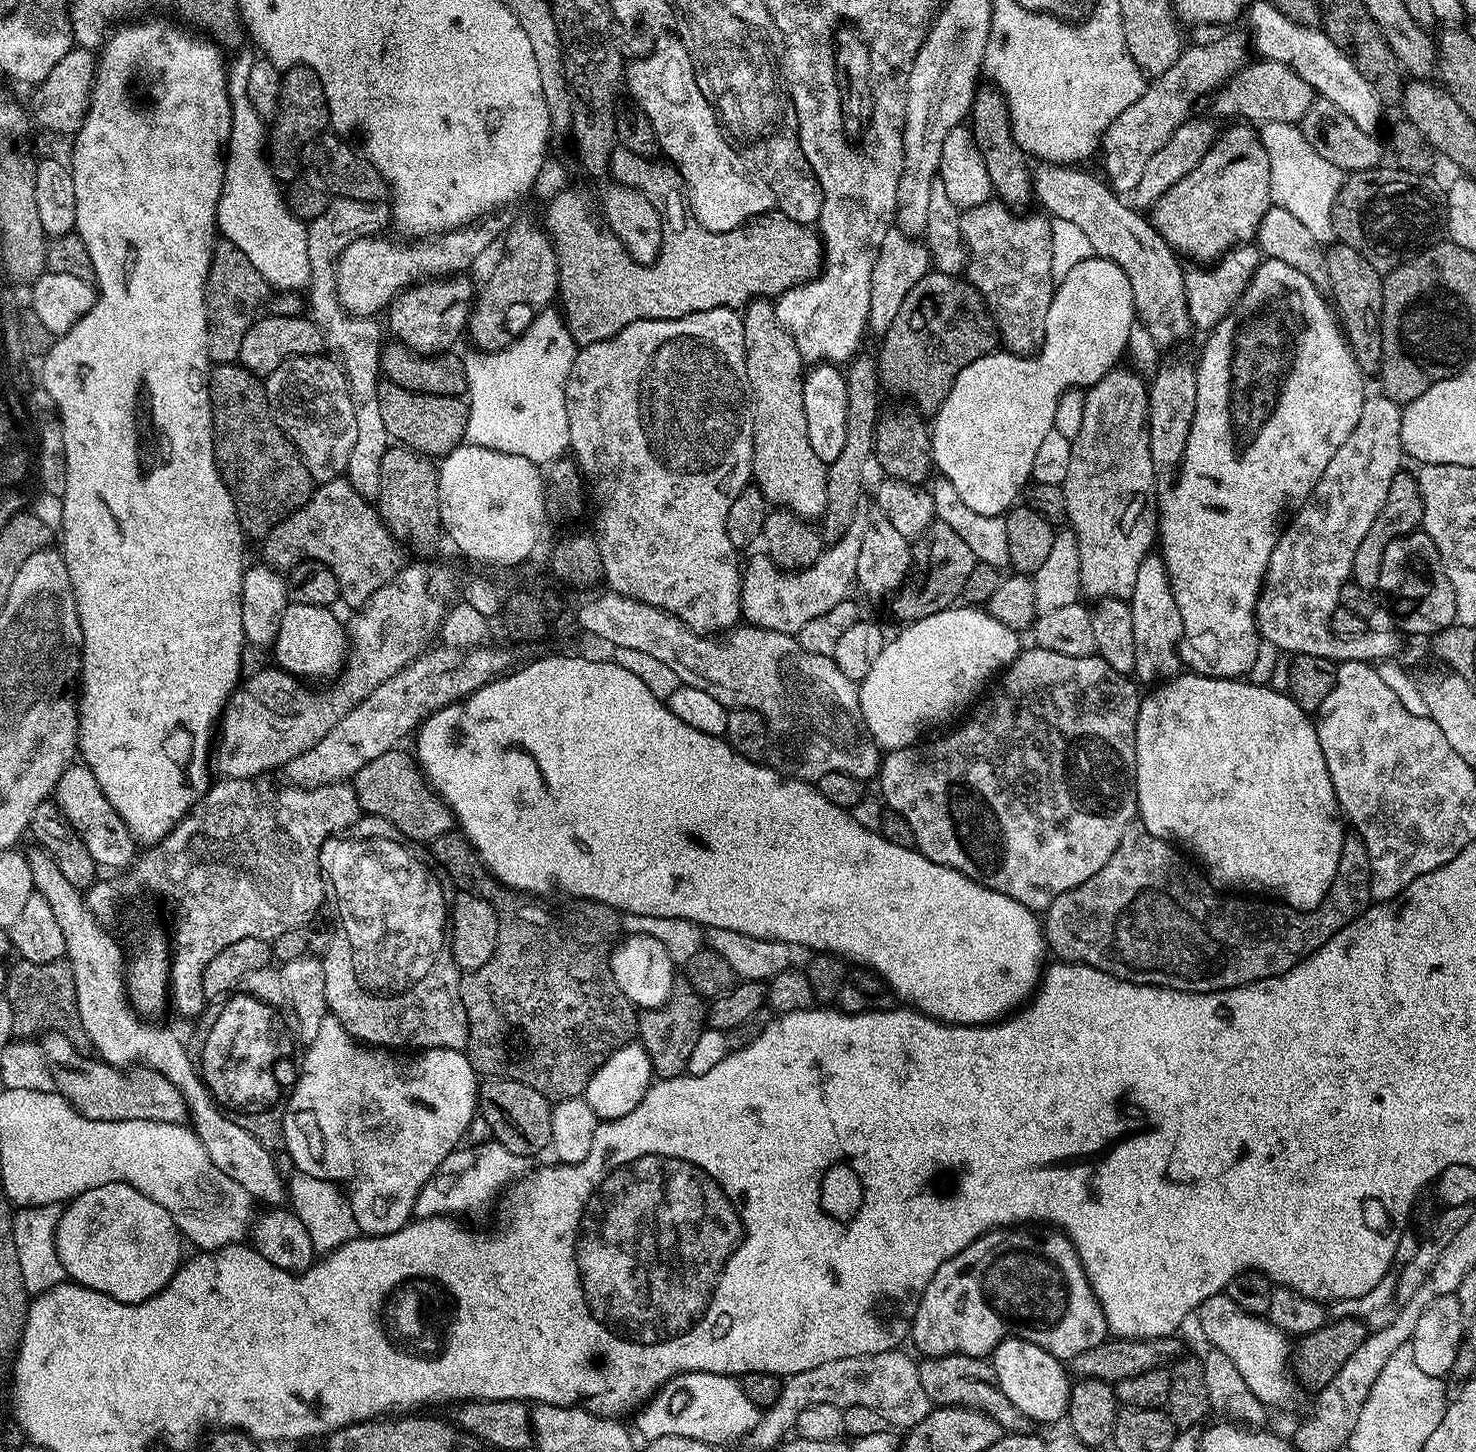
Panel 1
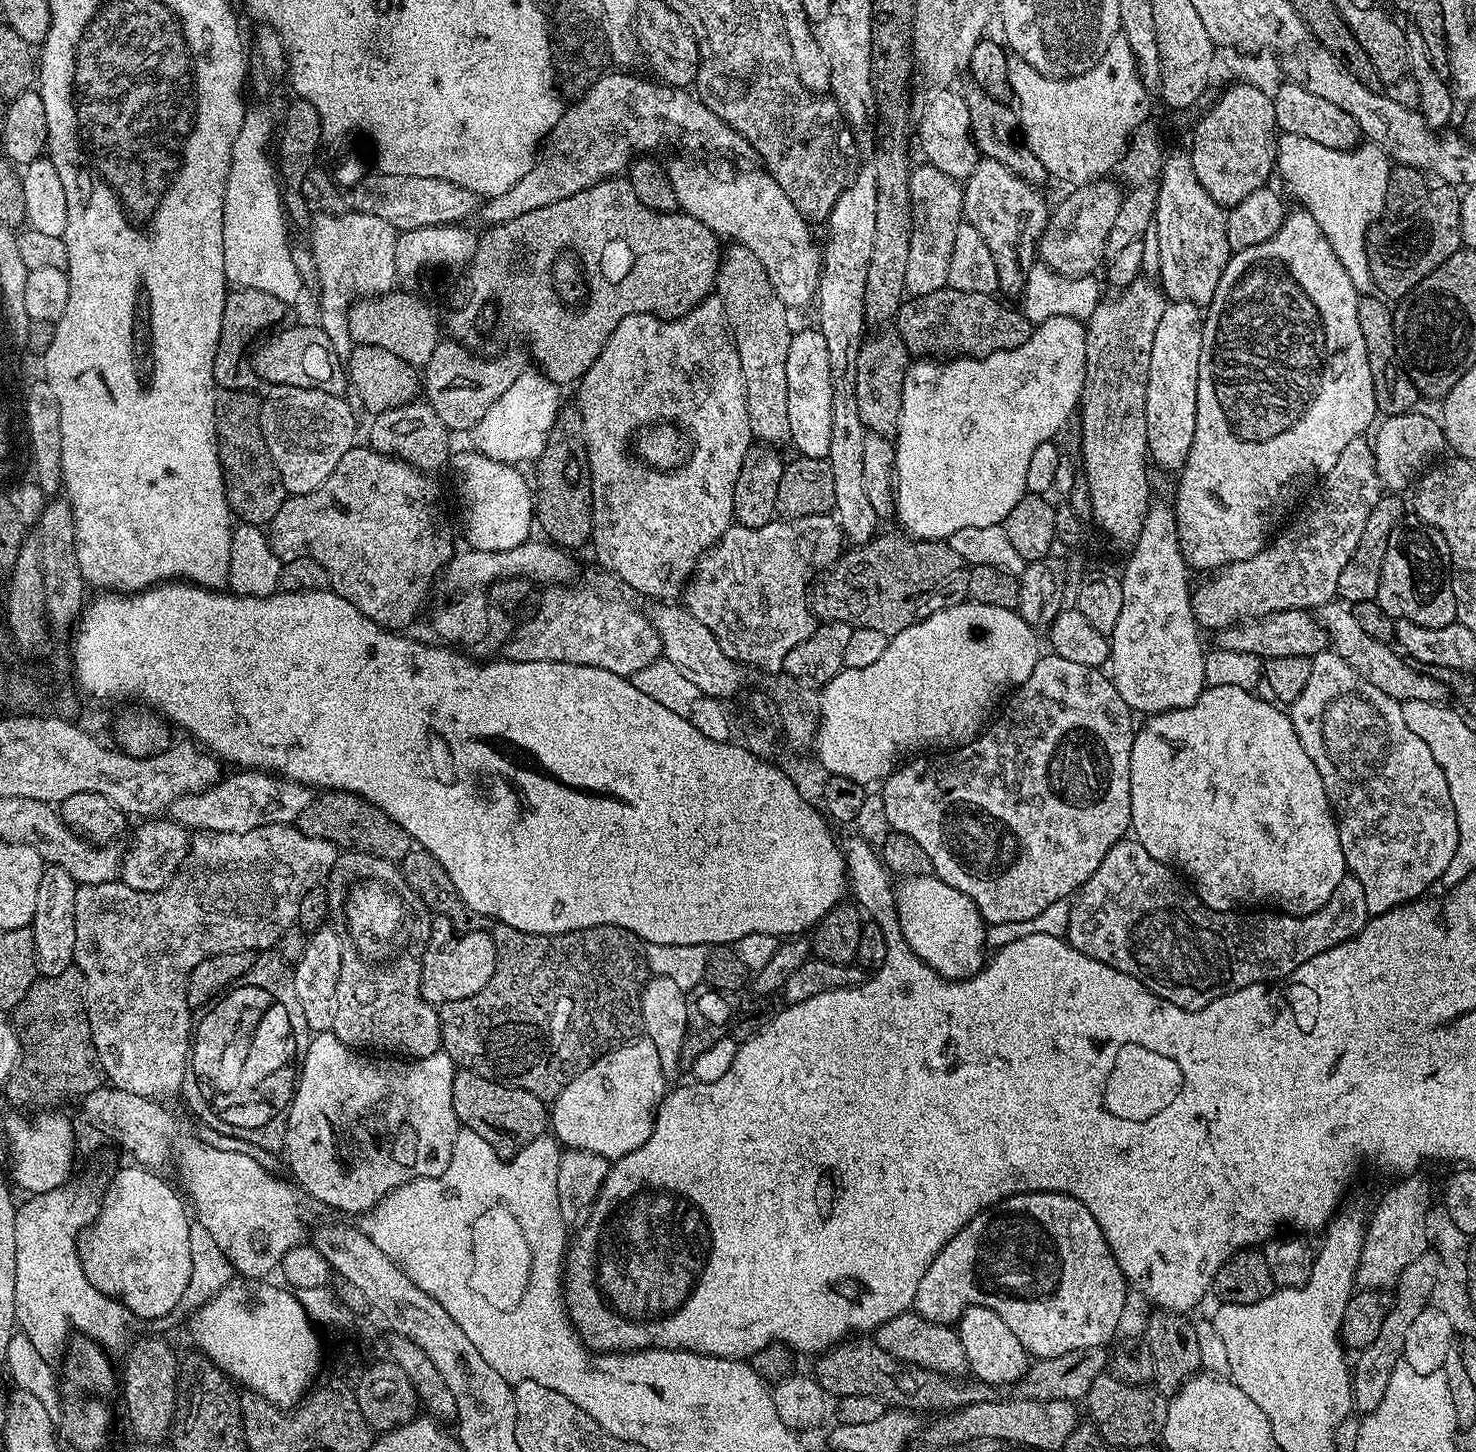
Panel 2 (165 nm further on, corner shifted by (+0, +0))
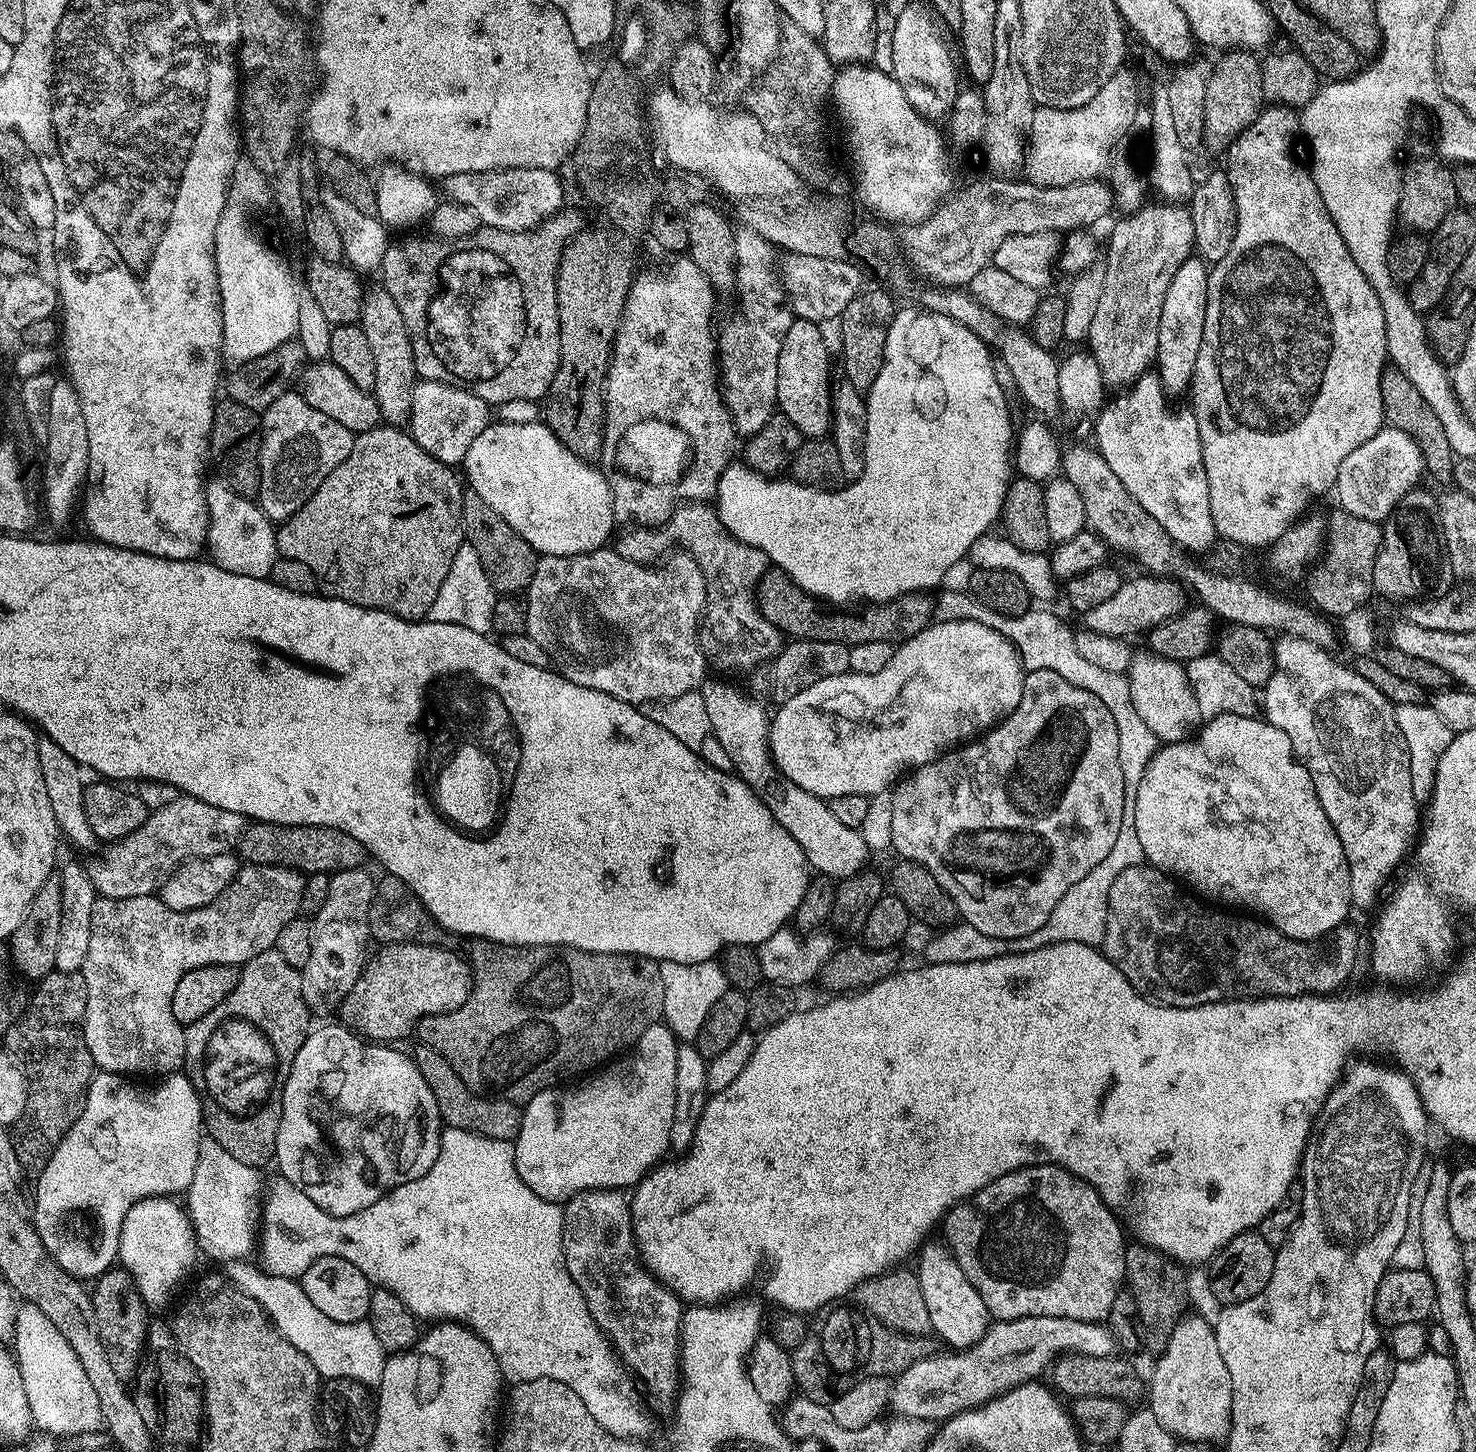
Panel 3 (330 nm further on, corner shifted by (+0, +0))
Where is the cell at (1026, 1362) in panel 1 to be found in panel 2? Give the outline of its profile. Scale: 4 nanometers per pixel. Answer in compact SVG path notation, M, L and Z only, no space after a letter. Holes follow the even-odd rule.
M982 1306L967 1308L958 1321L958 1333L965 1350L967 1371L975 1379L993 1386L1012 1386L1023 1378L1030 1363L1029 1354L1022 1342L1018 1342L1018 1334L1014 1334L1014 1330L1010 1330L1010 1326L1006 1326L1006 1322L994 1314L994 1310Z

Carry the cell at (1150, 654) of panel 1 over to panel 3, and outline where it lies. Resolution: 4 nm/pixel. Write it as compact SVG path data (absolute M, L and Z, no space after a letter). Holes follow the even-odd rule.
M1150 652L1137 653L1129 664L1127 677L1131 711L1157 741L1176 743L1189 739L1197 731L1204 717L1198 707L1196 690L1183 663Z

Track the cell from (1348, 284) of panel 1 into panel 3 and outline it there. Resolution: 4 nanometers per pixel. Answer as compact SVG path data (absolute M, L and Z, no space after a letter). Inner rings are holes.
M1395 366L1385 367L1380 376L1380 385L1382 386L1385 421L1391 427L1410 434L1410 438L1415 440L1424 458L1424 471L1429 477L1432 475L1438 483L1451 485L1453 483L1454 457L1450 450L1450 442L1446 442L1446 433L1442 431L1442 422L1438 422L1438 417L1434 415L1434 410L1430 410L1426 398L1422 398L1422 394L1414 386L1414 382L1410 378L1406 378L1406 374Z

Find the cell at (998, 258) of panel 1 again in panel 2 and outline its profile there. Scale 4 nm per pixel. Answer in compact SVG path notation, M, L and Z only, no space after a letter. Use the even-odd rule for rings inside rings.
M981 159L962 184L964 190L963 219L984 239L987 255L992 258L1000 279L999 291L1019 297L1024 291L1026 270L1033 267L1038 252L1040 233L1048 224L1050 204L1044 201L1037 185L1023 180L1010 166L997 160Z

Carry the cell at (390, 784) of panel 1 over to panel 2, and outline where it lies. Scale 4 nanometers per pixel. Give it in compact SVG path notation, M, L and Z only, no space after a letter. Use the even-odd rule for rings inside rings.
M324 790L313 795L310 806L302 810L298 827L308 836L320 836L323 840L346 848L357 844L365 848L371 846L384 856L395 857L401 857L410 851L410 841L406 830L402 830L402 826L395 824L381 808L352 792Z

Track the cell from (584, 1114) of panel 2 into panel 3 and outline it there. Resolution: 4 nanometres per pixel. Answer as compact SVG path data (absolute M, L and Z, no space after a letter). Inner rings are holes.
M657 1022L650 1025L644 1031L642 1038L638 1038L638 1042L632 1045L627 1055L620 1058L625 1058L625 1060L617 1059L615 1062L609 1063L607 1067L600 1070L605 1070L605 1072L597 1071L591 1077L593 1080L589 1084L580 1084L577 1088L568 1088L572 1086L547 1088L545 1092L539 1092L531 1096L523 1105L520 1114L520 1129L514 1141L516 1147L516 1166L522 1182L526 1182L526 1186L530 1186L530 1190L534 1190L534 1194L538 1194L538 1198L546 1198L547 1200L555 1200L557 1202L567 1202L574 1194L585 1192L590 1188L628 1190L639 1184L647 1172L652 1171L657 1164L661 1163L669 1155L672 1147L670 1142L670 1126L674 1126L674 1077L678 1074L678 1060L676 1050L660 1050L660 1046L677 1046L677 1043L676 1033L672 1031L668 1024Z

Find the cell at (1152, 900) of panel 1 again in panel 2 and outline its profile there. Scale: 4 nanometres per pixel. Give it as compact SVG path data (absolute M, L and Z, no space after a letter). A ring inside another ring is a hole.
M1125 838L1108 851L1098 870L1094 870L1083 888L1079 889L1072 904L1066 939L1074 950L1122 974L1130 974L1130 978L1163 1000L1179 1008L1195 1010L1205 1008L1227 992L1242 990L1251 984L1272 984L1283 980L1298 970L1302 962L1310 962L1314 954L1322 954L1357 936L1370 919L1362 882L1350 874L1345 874L1342 882L1338 882L1326 906L1309 916L1290 916L1279 910L1252 911L1256 910L1248 910L1245 916L1239 916L1236 910L1206 906L1173 869L1150 858L1136 839Z

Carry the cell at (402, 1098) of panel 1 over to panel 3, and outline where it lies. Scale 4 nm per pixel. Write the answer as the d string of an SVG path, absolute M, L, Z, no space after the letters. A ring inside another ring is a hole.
M337 1022L337 1024L328 1024L317 1032L316 1029L309 1031L308 1037L302 1042L302 1050L296 1052L294 1066L290 1066L290 1074L286 1078L286 1086L282 1094L282 1106L279 1109L280 1121L274 1164L275 1167L280 1167L279 1175L285 1176L294 1186L298 1186L298 1190L302 1190L302 1194L306 1194L306 1198L310 1198L314 1206L318 1206L323 1212L329 1212L331 1216L349 1216L361 1212L363 1208L378 1202L378 1198L382 1198L390 1190L406 1182L414 1182L414 1178L422 1178L422 1174L426 1174L426 1170L430 1170L430 1166L434 1166L438 1158L442 1131L438 1102L434 1102L434 1094L426 1084L426 1078L420 1073L420 1067L415 1059L409 1053L407 1056L396 1048L399 1047L385 1046L380 1042L365 1042L351 1027Z

